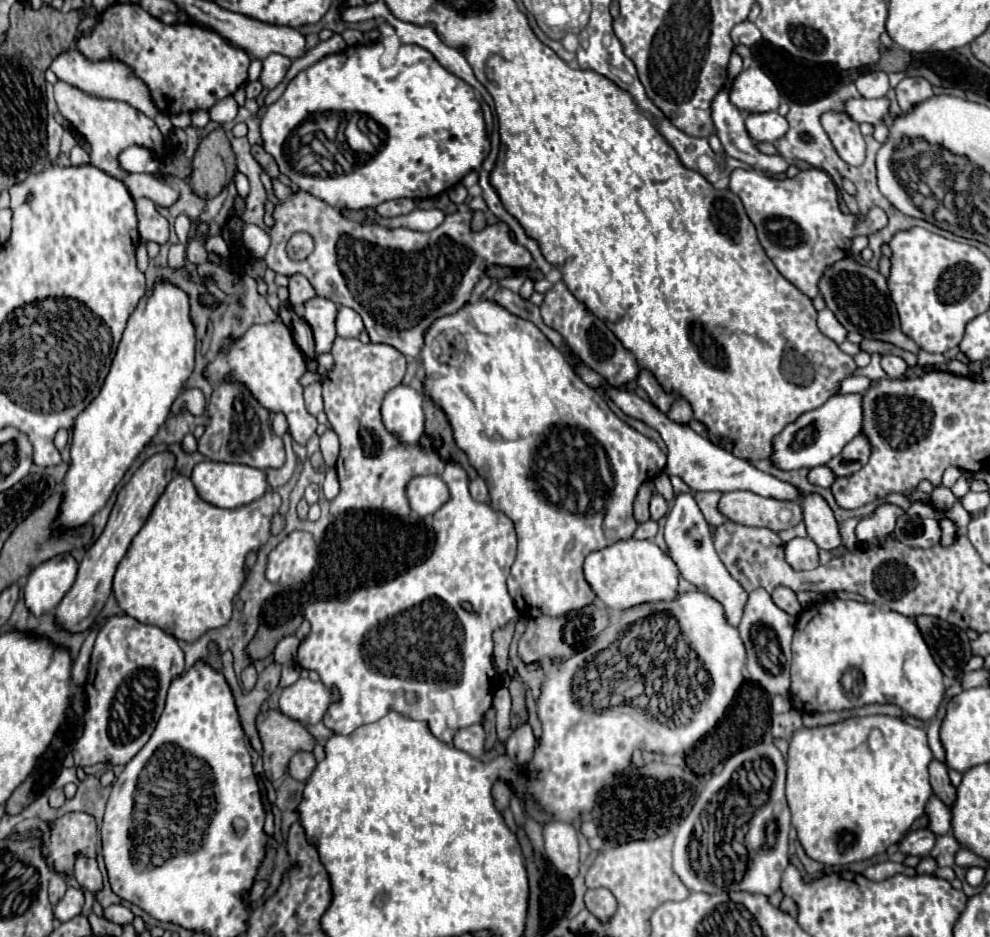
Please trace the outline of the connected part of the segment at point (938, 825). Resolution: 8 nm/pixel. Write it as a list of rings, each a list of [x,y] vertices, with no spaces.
[[[932,796],[932,798],[928,800],[926,814],[930,816],[928,828],[930,828],[934,834],[948,834],[948,832],[950,832],[952,814],[950,814],[950,810],[948,810],[936,796]]]

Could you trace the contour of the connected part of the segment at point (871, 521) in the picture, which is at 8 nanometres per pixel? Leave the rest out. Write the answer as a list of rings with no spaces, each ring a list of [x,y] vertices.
[[[884,504],[880,506],[870,518],[860,520],[860,524],[856,526],[856,536],[860,542],[870,542],[876,540],[880,536],[888,536],[894,532],[896,528],[896,518],[900,516],[900,508],[892,506],[892,504]]]

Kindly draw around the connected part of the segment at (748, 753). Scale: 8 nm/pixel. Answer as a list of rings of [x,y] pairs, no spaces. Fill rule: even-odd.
[[[760,742],[752,748],[746,748],[738,754],[734,754],[724,764],[724,770],[706,782],[692,812],[686,816],[684,824],[680,826],[680,830],[676,834],[674,872],[680,876],[680,880],[684,882],[684,886],[688,890],[702,892],[702,876],[694,876],[694,872],[690,872],[690,852],[686,852],[686,848],[690,848],[690,832],[694,832],[694,824],[698,822],[702,808],[706,808],[706,804],[710,804],[710,800],[714,800],[714,796],[718,796],[718,792],[732,782],[732,776],[736,772],[740,772],[742,784],[744,782],[748,784],[744,790],[744,796],[748,798],[748,808],[754,814],[748,820],[748,832],[742,838],[742,844],[746,844],[746,856],[750,856],[750,864],[746,864],[746,872],[742,872],[742,880],[738,880],[738,884],[734,884],[734,888],[742,888],[742,892],[750,892],[750,894],[770,896],[778,890],[780,876],[788,866],[788,832],[790,832],[790,810],[786,804],[786,796],[784,796],[786,764],[784,764],[780,750],[772,742],[770,742],[770,746],[768,746],[768,742]]]

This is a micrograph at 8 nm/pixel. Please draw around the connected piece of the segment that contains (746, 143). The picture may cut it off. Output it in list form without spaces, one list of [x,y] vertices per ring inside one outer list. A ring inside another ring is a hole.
[[[720,90],[712,100],[712,120],[728,156],[742,160],[756,170],[768,170],[774,174],[786,172],[788,162],[782,156],[766,156],[754,148],[754,142],[744,126],[744,114],[730,104],[726,90]]]

